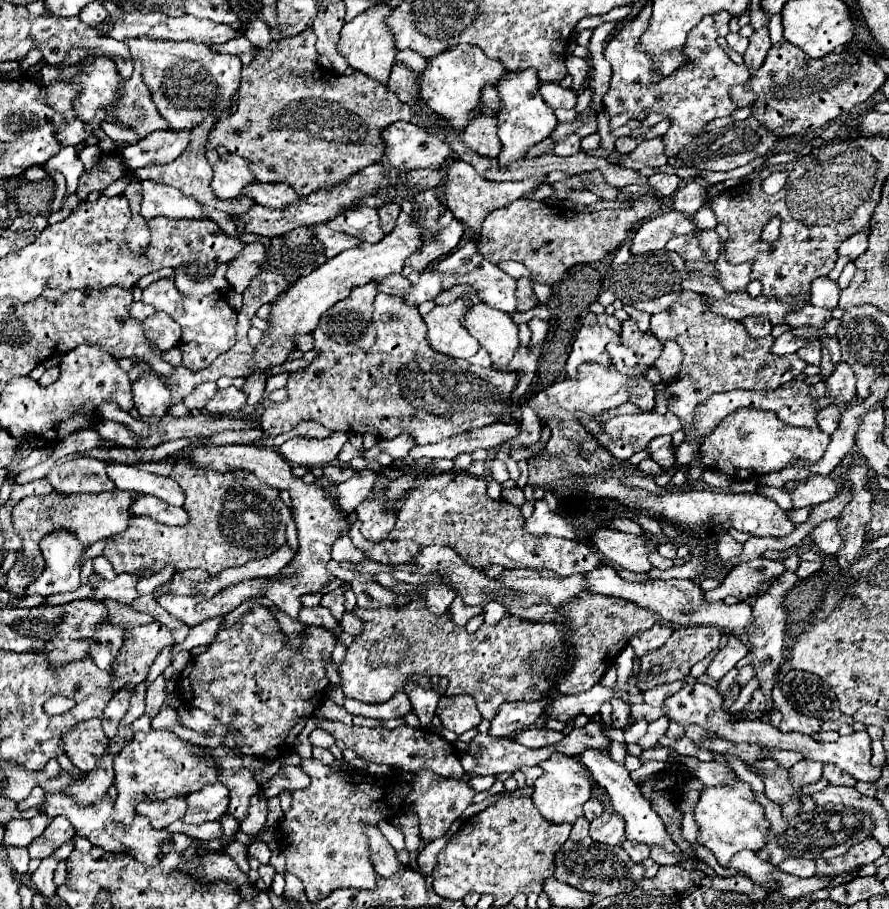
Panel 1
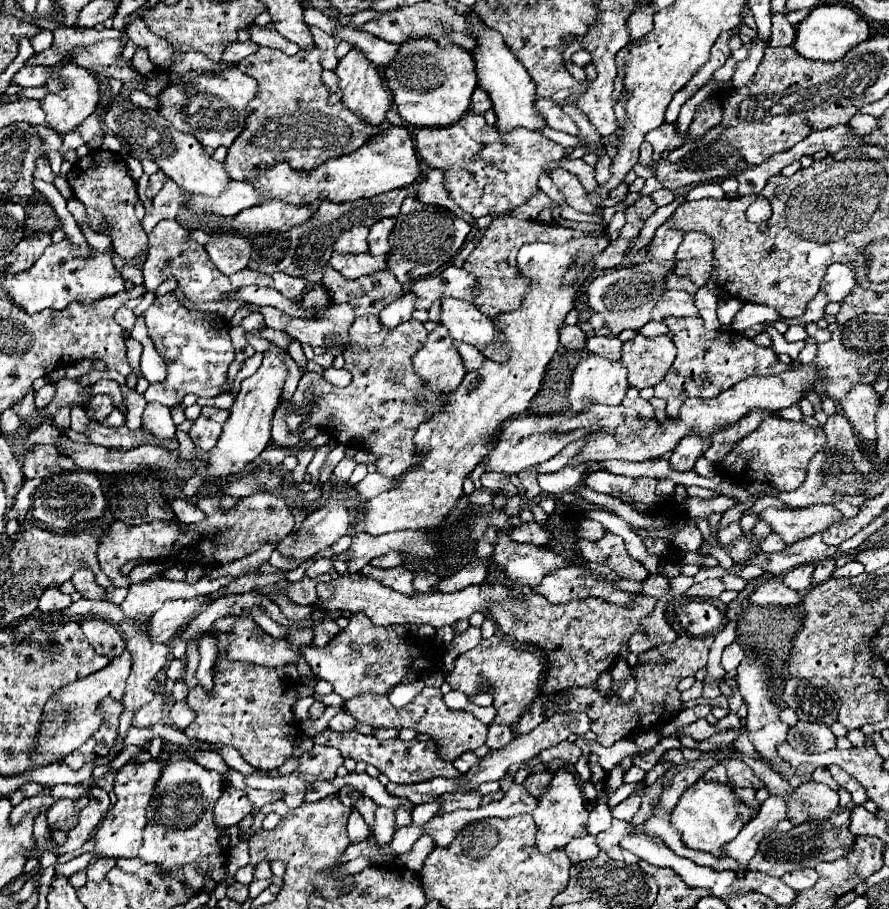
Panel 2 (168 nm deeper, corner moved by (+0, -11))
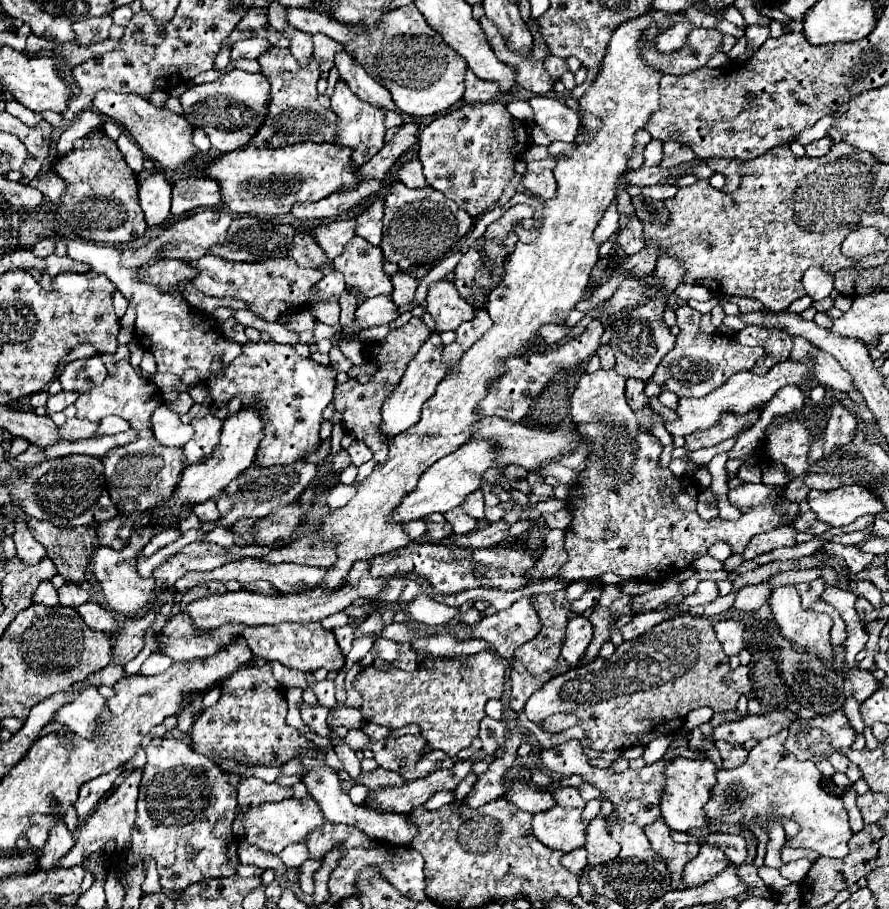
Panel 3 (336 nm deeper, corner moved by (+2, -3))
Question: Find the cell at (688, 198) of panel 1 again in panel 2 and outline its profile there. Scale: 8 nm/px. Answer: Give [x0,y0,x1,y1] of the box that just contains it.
[650,222,684,262]

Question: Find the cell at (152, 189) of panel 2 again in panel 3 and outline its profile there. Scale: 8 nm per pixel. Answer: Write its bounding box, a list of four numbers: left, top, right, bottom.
[140,172,172,228]

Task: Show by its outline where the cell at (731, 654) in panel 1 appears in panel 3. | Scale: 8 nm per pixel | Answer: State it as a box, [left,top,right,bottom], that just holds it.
[712,620,744,656]

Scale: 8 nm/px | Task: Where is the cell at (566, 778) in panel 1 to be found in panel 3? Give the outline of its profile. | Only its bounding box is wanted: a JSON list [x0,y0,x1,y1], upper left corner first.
[532,806,586,854]

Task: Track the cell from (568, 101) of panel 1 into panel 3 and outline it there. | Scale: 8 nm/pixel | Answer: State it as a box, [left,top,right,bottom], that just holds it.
[530,96,580,142]

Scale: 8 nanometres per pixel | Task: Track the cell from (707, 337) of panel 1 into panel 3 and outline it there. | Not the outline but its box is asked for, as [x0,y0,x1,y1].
[650,306,764,398]

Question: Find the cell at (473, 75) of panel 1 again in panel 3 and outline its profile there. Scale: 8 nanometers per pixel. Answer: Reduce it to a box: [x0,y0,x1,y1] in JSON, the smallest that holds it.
[286,4,466,118]

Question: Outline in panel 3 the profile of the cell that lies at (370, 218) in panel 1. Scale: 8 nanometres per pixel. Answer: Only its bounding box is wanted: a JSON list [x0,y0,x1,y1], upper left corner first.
[312,220,354,260]

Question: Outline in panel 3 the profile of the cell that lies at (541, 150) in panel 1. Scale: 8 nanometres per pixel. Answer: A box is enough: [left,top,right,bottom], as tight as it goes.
[418,102,526,218]

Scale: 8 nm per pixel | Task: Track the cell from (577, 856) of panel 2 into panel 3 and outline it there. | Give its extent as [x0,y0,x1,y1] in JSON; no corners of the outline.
[560,848,586,874]

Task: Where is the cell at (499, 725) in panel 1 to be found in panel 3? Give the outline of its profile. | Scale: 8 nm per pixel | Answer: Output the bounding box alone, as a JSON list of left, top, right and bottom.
[526,614,752,752]

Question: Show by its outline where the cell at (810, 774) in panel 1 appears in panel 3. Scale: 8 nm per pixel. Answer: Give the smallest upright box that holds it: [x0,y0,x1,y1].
[682,844,730,888]

